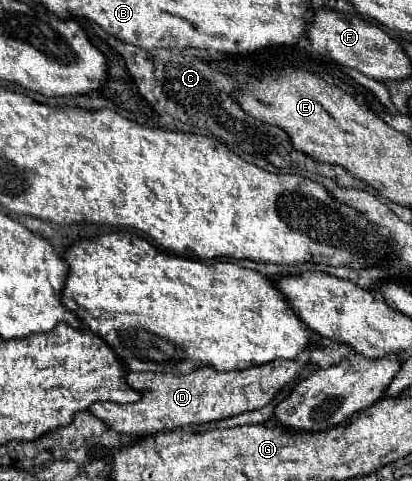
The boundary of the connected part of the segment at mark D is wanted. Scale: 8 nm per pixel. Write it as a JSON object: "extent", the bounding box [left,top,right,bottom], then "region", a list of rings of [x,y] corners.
{"extent":[90,359,308,435],"region":[[[278,359],[254,369],[246,371],[216,371],[212,367],[196,367],[188,375],[174,373],[128,373],[128,383],[142,391],[142,399],[138,403],[98,403],[90,405],[90,413],[96,413],[98,419],[116,429],[118,433],[136,435],[136,433],[158,433],[164,429],[184,427],[184,425],[200,425],[208,421],[228,419],[246,411],[256,411],[266,407],[288,383],[296,381],[300,371],[308,365],[308,361],[300,359]]]}

